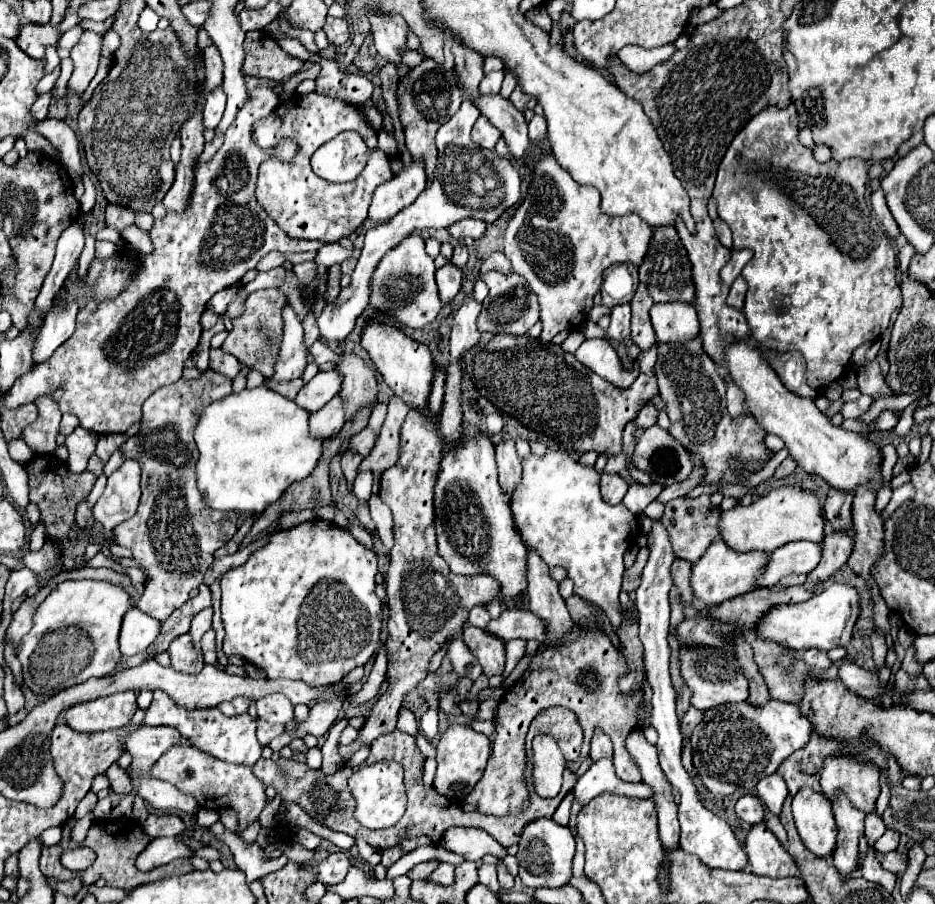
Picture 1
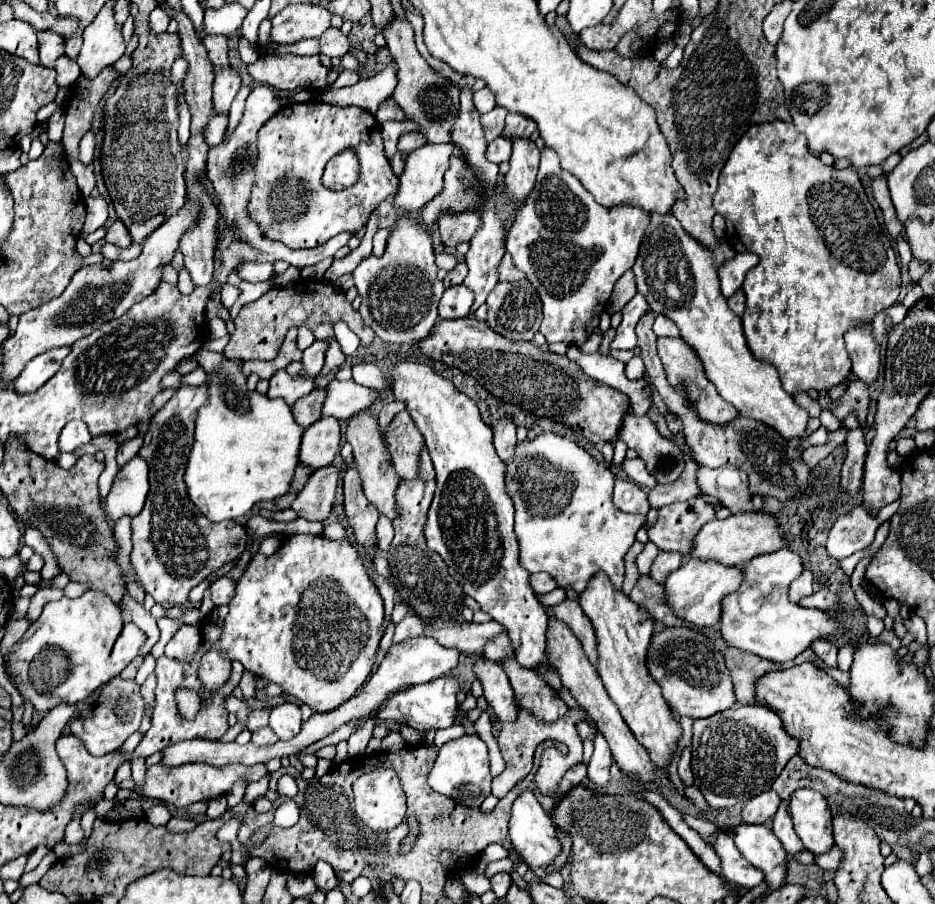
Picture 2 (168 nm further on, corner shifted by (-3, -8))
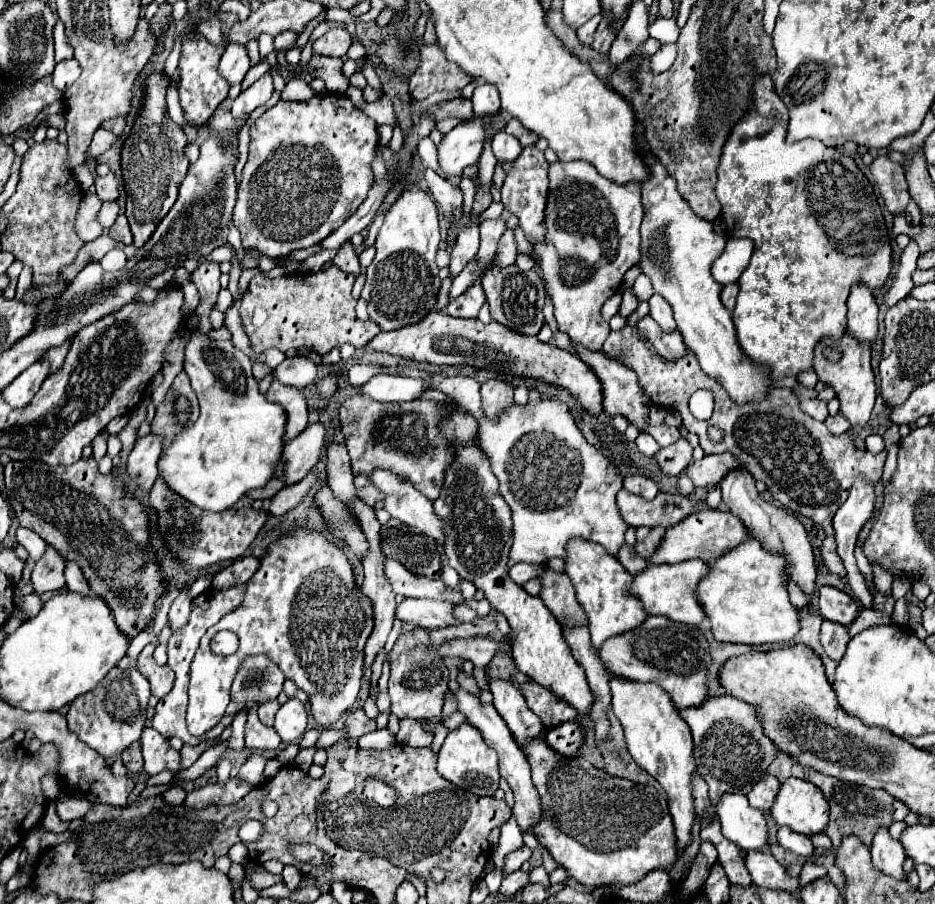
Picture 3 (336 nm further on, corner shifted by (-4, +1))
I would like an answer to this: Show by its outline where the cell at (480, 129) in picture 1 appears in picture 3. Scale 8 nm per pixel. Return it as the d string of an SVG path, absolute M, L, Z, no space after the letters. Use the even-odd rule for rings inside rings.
M500 131L492 139L492 151L494 151L496 159L500 159L500 161L514 161L518 157L518 153L522 151L522 145L516 137Z

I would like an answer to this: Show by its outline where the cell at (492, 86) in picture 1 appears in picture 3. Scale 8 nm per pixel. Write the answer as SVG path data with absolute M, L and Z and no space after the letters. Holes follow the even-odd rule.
M482 83L474 89L472 93L472 105L474 105L474 113L486 115L486 113L496 113L500 109L500 99L498 99L498 89L490 83Z

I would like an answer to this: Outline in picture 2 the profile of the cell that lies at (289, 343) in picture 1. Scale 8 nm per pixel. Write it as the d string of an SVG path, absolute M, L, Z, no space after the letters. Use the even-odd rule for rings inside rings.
M279 370L271 378L271 386L269 386L267 396L269 398L283 398L293 408L295 402L299 398L307 396L311 390L313 390L313 380L295 378L295 376L289 376L285 370Z

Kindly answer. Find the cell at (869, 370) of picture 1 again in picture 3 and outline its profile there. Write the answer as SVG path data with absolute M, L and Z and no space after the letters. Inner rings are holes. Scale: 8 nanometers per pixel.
M854 285L848 297L848 333L862 341L874 343L878 337L878 303L866 285Z

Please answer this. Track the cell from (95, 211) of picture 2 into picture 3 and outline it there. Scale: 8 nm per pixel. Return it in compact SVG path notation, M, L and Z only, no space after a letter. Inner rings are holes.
M108 173L106 177L96 179L94 187L96 187L96 195L98 195L100 201L116 201L116 197L118 197L118 179L114 177L114 173Z

